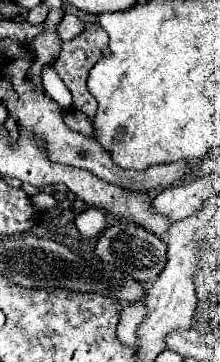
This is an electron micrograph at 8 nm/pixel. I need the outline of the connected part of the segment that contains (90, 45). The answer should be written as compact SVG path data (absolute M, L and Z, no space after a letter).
M92 22L92 24L86 24L86 28L74 36L70 42L62 42L62 48L60 48L60 54L54 62L54 70L58 72L58 76L64 80L64 84L68 86L68 90L72 92L72 98L74 98L74 108L84 112L90 120L94 120L96 116L96 98L88 92L86 88L86 80L88 80L88 72L92 70L92 66L98 62L98 58L102 56L102 50L106 48L106 42L108 42L108 34L98 26L98 22Z

